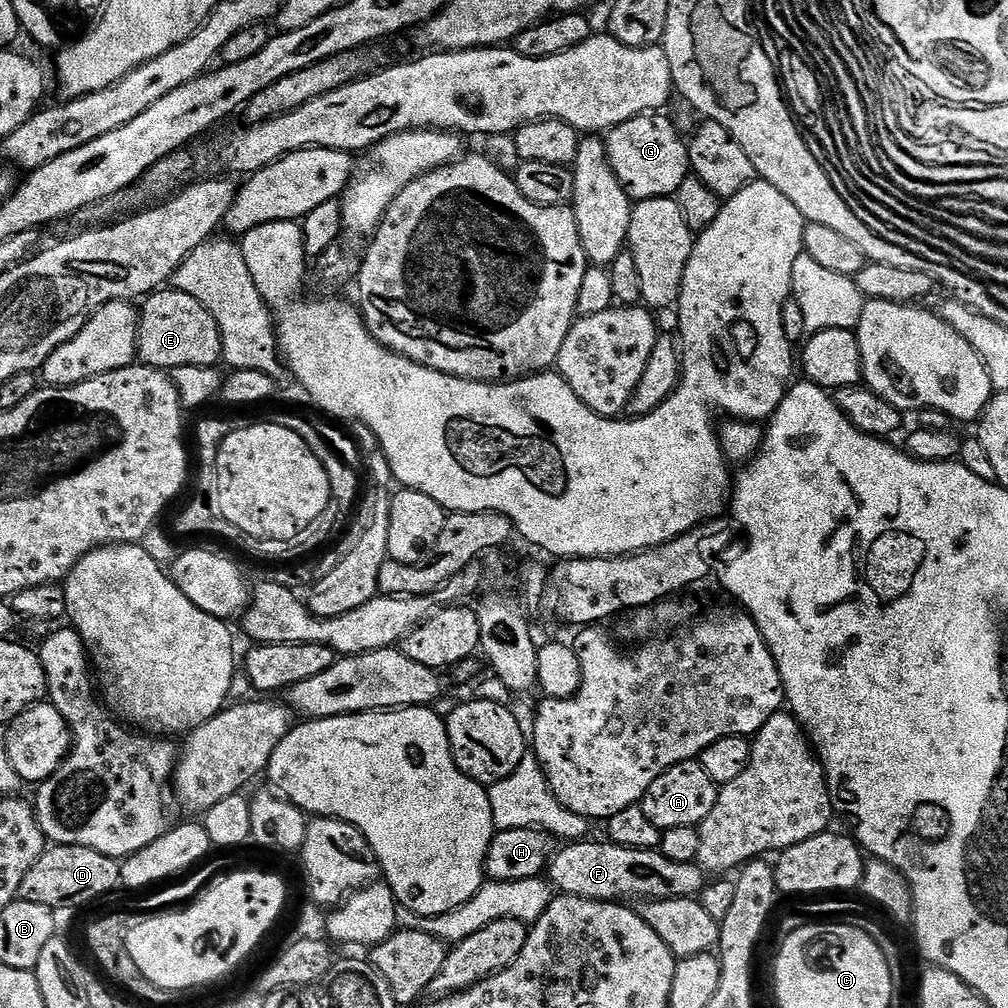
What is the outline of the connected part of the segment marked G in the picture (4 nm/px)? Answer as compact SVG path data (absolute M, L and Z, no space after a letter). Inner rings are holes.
M645 112L608 129L606 133L608 161L618 182L626 190L628 199L633 202L663 196L675 197L678 186L682 186L690 174L685 137L680 137L675 122L664 115L668 114Z

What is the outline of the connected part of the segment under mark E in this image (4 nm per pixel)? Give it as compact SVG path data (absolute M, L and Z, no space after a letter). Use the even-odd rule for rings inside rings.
M168 286L151 293L139 305L138 311L140 325L136 354L139 363L161 370L178 366L214 368L221 363L224 351L218 322L210 318L210 310L206 310L198 298L190 298L190 294L182 294L179 288Z

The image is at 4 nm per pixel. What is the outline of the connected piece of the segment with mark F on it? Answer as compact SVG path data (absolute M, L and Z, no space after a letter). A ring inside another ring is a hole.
M585 838L568 842L553 855L546 876L551 887L565 896L581 896L587 900L633 902L666 898L699 897L706 883L706 873L695 862L670 862L659 850L647 852L618 846L611 842L591 844Z

